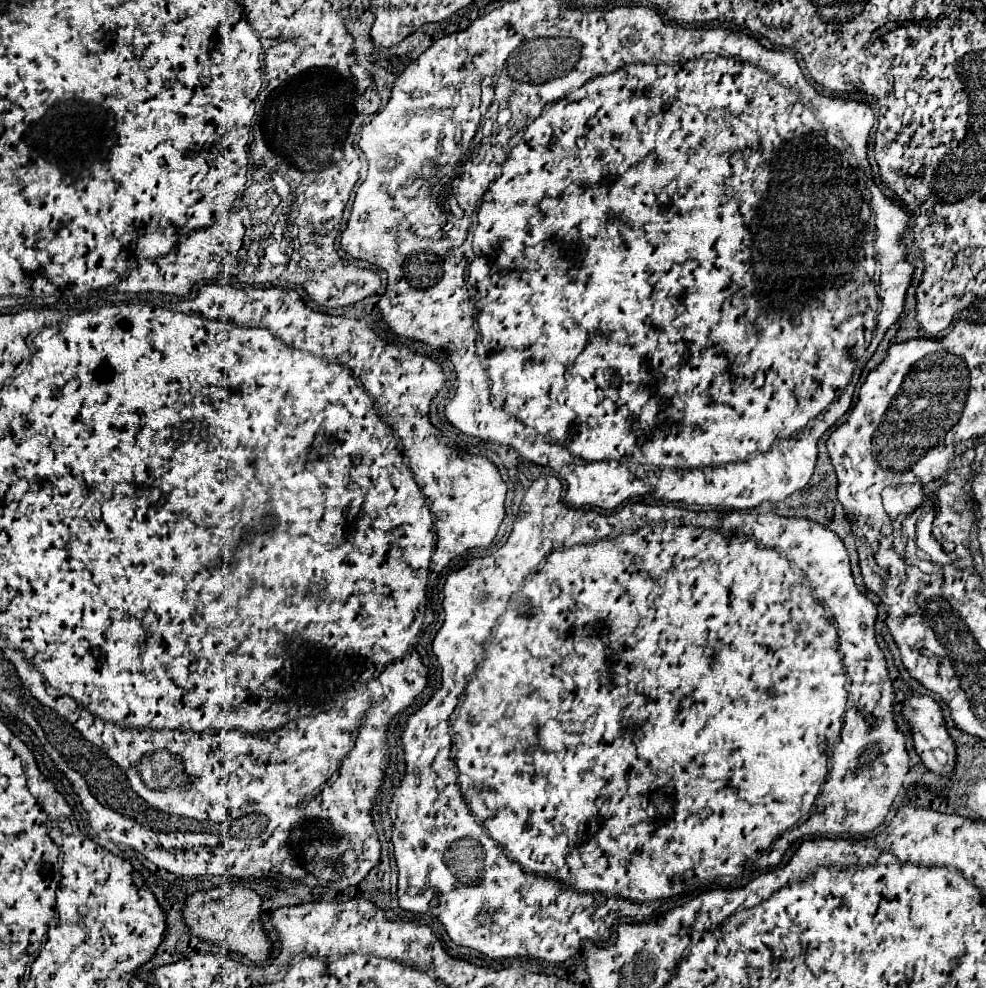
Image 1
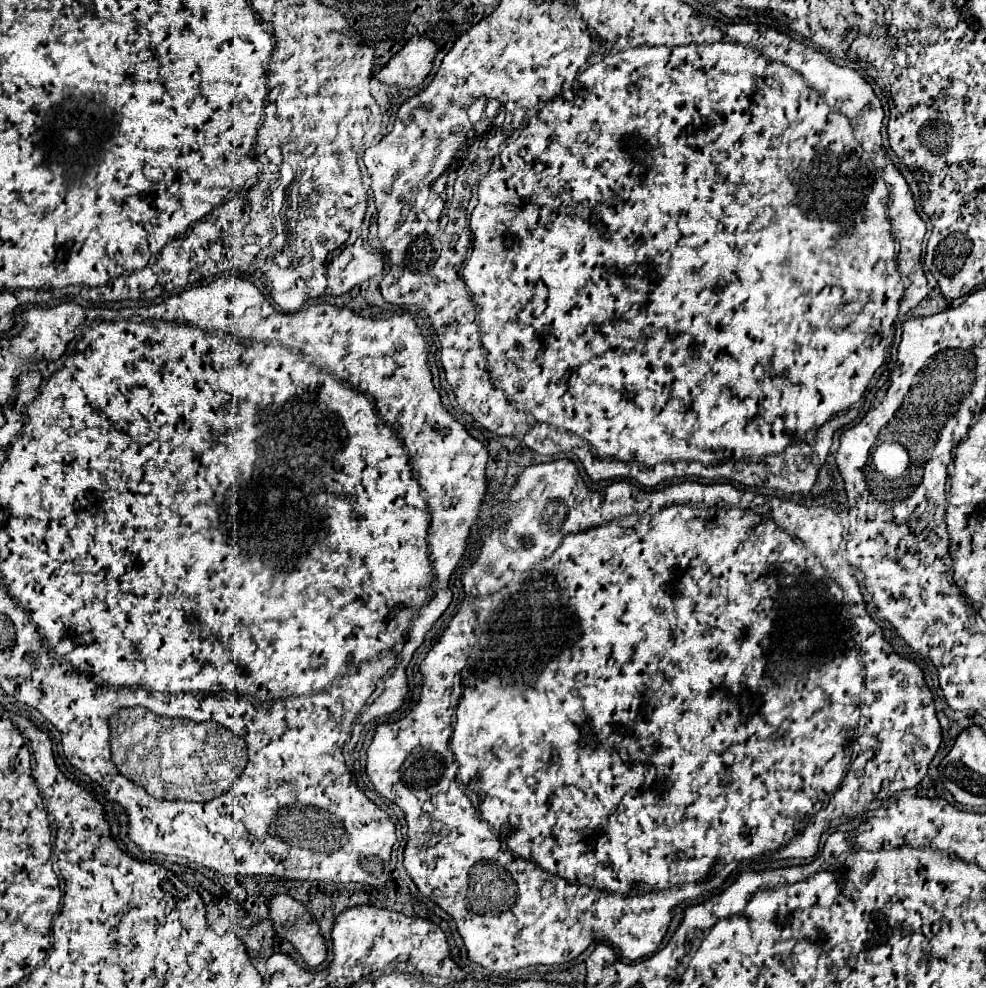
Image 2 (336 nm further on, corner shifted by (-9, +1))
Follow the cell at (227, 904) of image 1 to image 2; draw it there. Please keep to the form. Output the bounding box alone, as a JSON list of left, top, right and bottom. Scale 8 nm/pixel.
[266,895,326,967]

